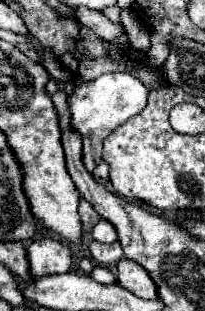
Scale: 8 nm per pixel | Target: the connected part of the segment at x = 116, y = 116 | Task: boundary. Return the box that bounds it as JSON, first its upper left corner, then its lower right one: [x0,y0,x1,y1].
[69,72,149,172]

